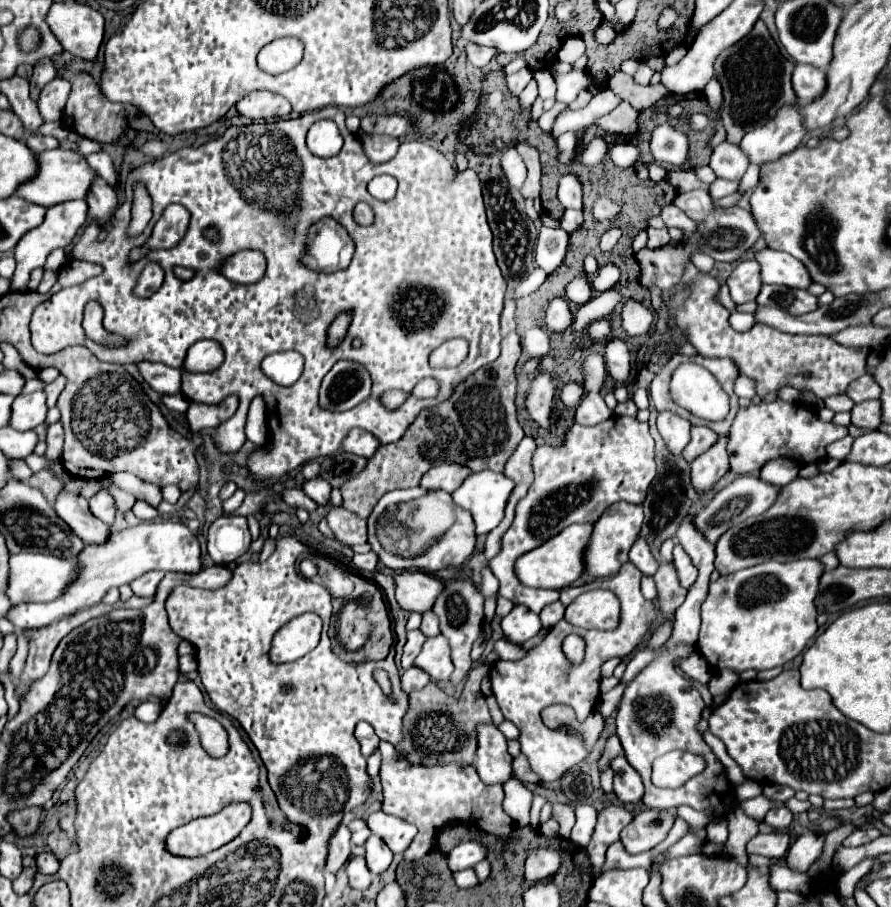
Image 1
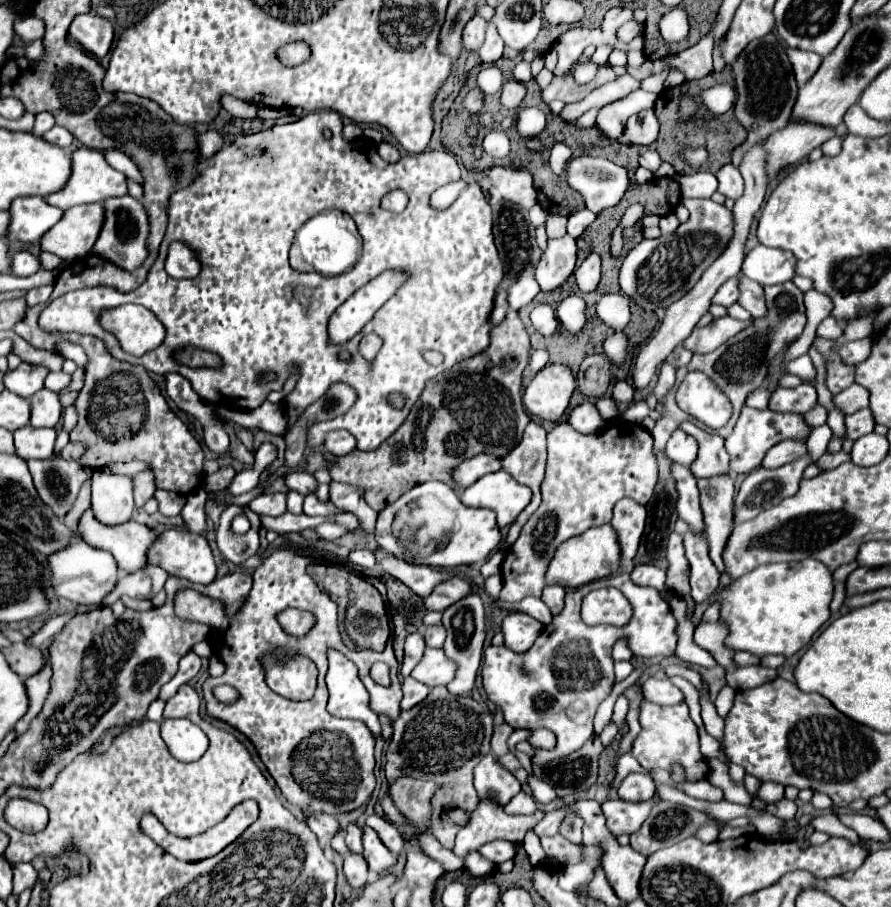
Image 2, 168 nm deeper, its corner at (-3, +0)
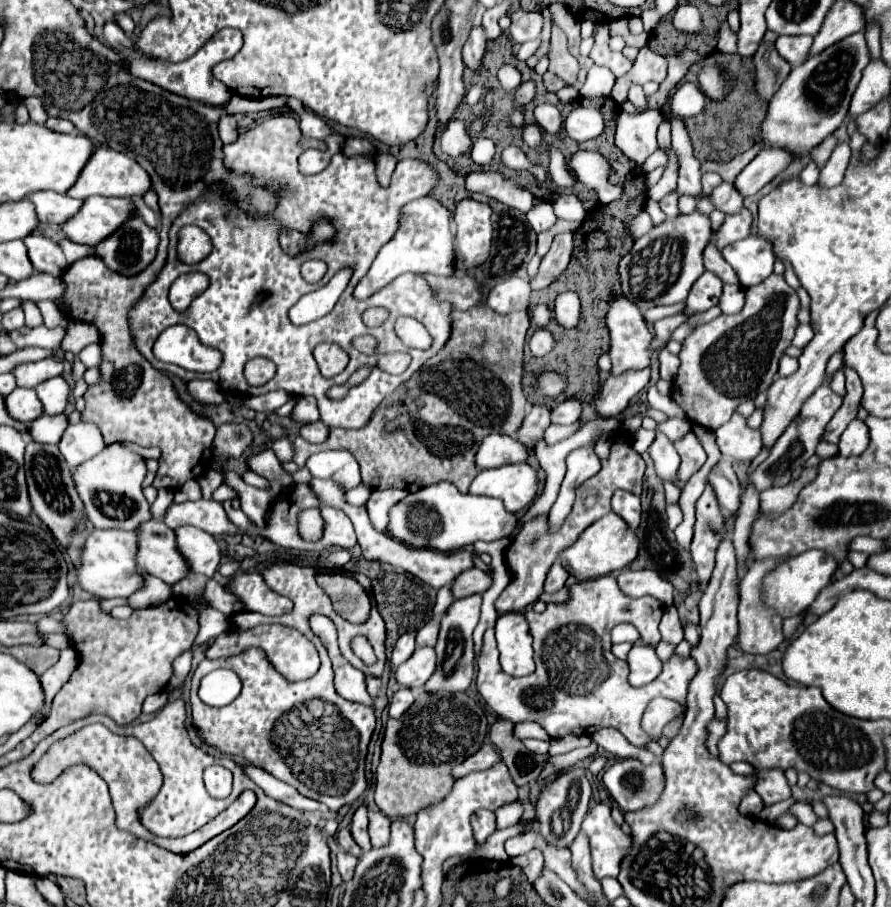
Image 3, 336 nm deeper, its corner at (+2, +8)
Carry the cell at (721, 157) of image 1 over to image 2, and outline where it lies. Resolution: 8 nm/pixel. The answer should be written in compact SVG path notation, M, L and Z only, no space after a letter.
M732 164L724 166L724 170L718 170L716 178L720 182L720 186L718 186L720 194L724 194L726 198L732 198L732 200L738 200L742 196L742 192L744 192L744 178Z

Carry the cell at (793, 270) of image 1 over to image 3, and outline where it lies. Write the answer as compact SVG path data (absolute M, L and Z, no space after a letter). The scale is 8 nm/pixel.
M749 236L741 242L735 242L727 246L721 254L737 272L743 288L763 282L773 272L775 256L771 244L757 236Z

